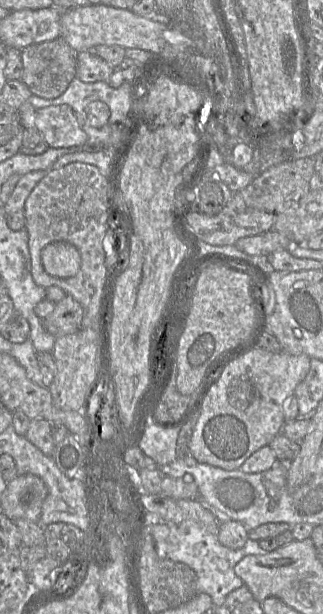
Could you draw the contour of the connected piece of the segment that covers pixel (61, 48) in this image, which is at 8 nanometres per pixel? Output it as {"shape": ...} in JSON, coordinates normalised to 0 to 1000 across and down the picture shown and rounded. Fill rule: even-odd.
{"shape":[[[192,62],[90,73],[65,81],[71,121],[65,132],[90,143],[99,153],[139,161],[167,161],[192,155],[238,116],[235,85]]]}

